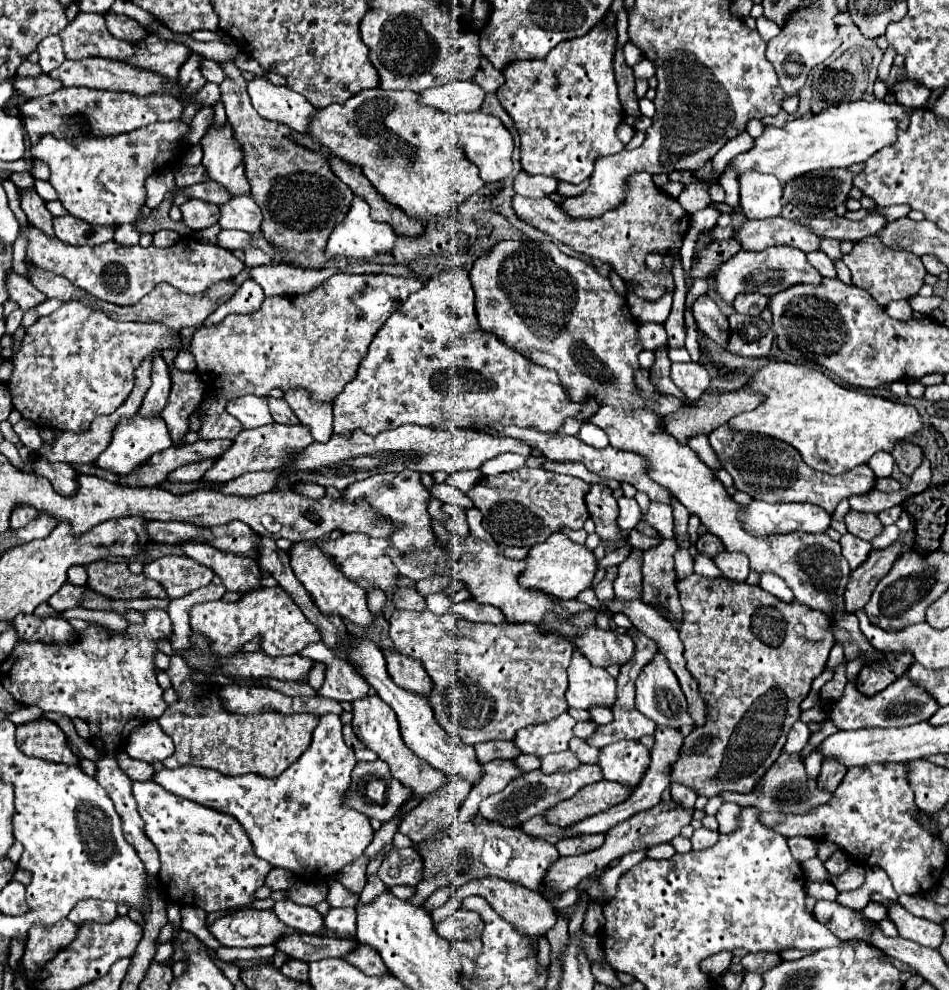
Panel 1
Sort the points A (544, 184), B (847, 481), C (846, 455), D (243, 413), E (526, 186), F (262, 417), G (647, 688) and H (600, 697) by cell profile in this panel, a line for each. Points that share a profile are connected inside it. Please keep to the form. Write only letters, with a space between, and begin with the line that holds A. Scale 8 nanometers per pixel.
A E
B
C
D F
G
H

